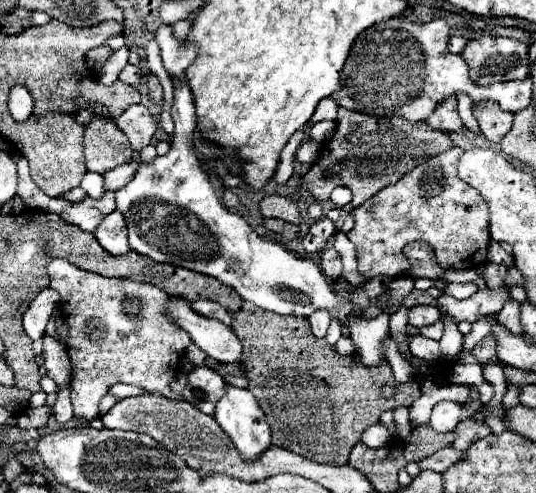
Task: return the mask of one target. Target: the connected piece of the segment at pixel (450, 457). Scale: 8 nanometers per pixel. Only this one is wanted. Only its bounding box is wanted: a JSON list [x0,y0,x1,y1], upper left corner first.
[418,449,466,473]

